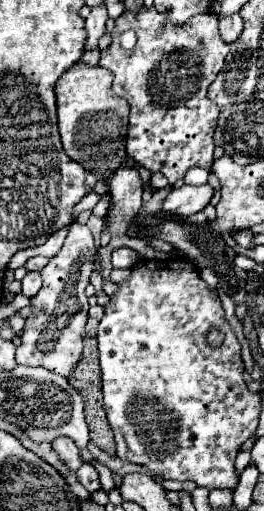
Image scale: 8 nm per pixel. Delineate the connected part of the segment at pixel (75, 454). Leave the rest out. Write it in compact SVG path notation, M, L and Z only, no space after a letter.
M61 436L61 438L57 438L51 446L53 446L55 454L65 462L65 468L69 468L71 472L75 472L75 470L83 464L81 454L79 454L79 448L75 446L75 442L73 442L71 438Z

